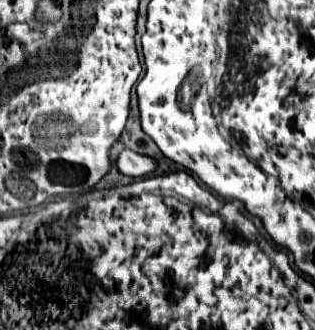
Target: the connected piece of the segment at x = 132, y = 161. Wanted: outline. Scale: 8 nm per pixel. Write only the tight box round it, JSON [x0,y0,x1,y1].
[117,150,157,178]

